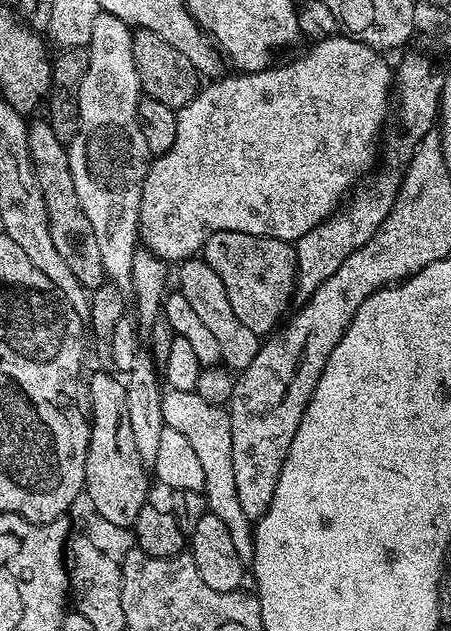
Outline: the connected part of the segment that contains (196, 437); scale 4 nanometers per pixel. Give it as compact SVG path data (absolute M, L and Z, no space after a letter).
M194 391L162 392L161 413L165 427L177 429L189 440L205 473L205 485L202 493L207 499L207 510L212 515L225 521L225 529L229 529L229 537L233 537L233 546L237 548L237 557L247 565L255 552L253 520L245 517L245 509L241 509L241 500L237 498L237 484L233 477L233 437L231 436L231 416L217 405L209 405L209 401L201 401Z

